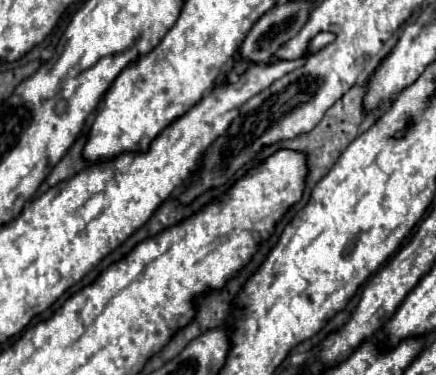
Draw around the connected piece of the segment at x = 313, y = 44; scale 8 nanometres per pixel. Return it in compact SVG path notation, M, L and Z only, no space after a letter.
M319 32L313 40L309 40L309 46L307 46L307 54L315 54L319 52L323 46L327 46L329 42L335 40L335 34L333 32Z

